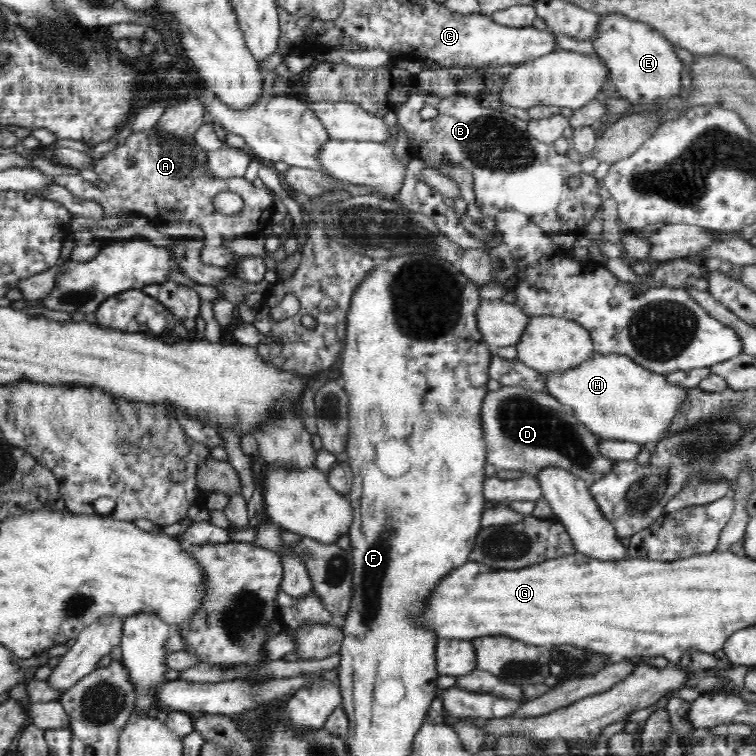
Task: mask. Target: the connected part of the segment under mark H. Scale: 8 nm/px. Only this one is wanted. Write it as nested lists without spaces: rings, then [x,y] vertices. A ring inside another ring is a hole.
[[[592,352],[592,356],[586,357],[580,364],[572,365],[568,369],[556,369],[548,373],[542,373],[547,393],[570,408],[576,418],[580,420],[588,430],[597,434],[598,438],[607,437],[608,440],[631,440],[639,445],[646,442],[664,440],[669,436],[670,422],[678,416],[684,400],[686,389],[667,382],[664,375],[650,372],[638,362],[631,359],[627,353],[600,353]]]

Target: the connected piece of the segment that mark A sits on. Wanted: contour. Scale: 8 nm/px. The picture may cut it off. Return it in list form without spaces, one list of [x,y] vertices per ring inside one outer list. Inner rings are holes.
[[[157,128],[144,130],[138,134],[130,134],[130,138],[117,147],[114,151],[106,153],[98,160],[96,173],[101,178],[100,183],[86,182],[81,175],[75,176],[59,176],[55,179],[56,185],[68,189],[76,198],[89,200],[91,202],[100,203],[104,207],[106,217],[116,217],[120,213],[137,212],[139,216],[147,217],[154,224],[174,223],[174,222],[190,222],[196,224],[198,228],[204,232],[203,241],[206,242],[204,250],[200,252],[200,260],[202,264],[207,266],[223,266],[232,264],[237,257],[229,250],[224,248],[224,242],[233,241],[244,236],[259,234],[268,222],[270,216],[276,212],[274,210],[274,194],[270,194],[264,188],[256,188],[254,184],[250,184],[248,180],[233,179],[233,180],[216,180],[211,178],[206,158],[207,151],[204,148],[200,149],[193,138],[177,139],[171,137],[158,137]],[[220,192],[235,192],[242,197],[244,208],[232,216],[222,214],[216,210],[213,205],[213,198]]]

